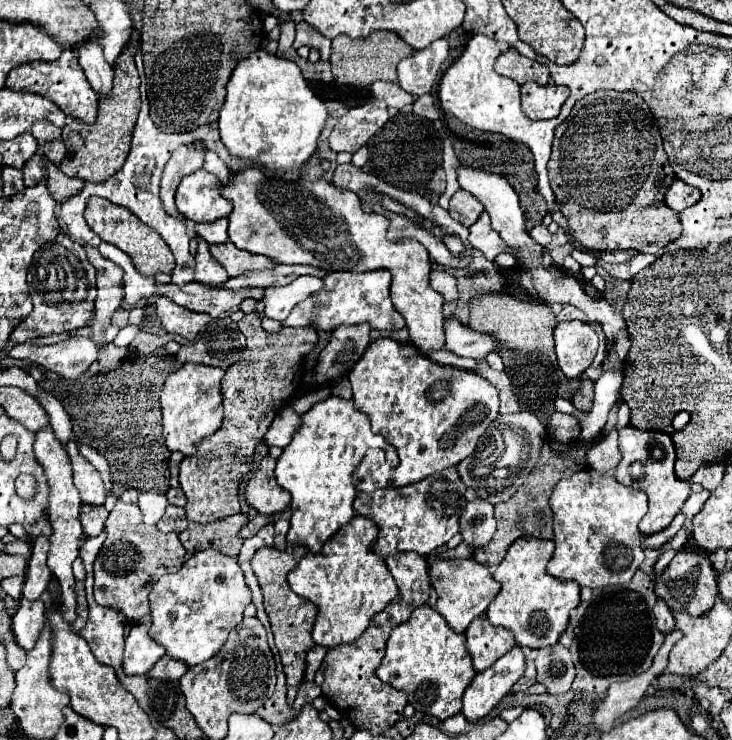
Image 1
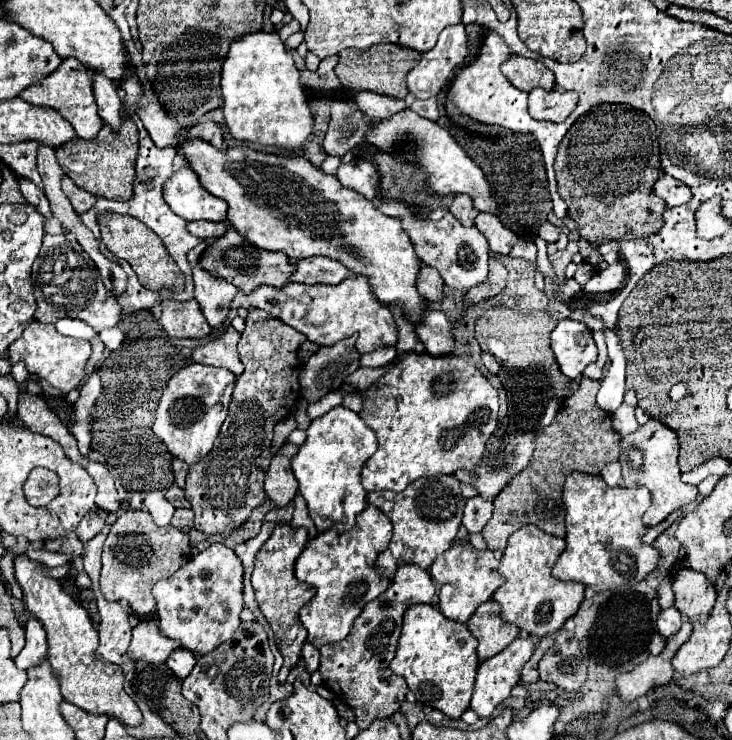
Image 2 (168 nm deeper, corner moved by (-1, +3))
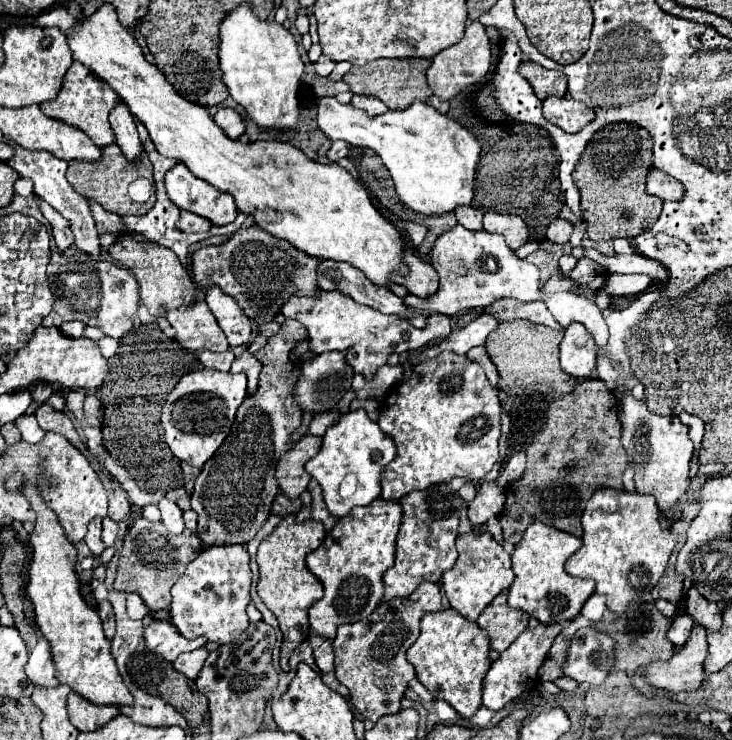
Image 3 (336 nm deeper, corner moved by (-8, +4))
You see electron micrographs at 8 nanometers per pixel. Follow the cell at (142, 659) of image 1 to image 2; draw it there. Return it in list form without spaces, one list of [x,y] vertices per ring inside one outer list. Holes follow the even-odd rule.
[[[141,620],[133,628],[133,640],[127,654],[131,660],[143,660],[147,664],[161,664],[179,646],[181,646],[179,640],[171,640],[159,632],[157,620]]]

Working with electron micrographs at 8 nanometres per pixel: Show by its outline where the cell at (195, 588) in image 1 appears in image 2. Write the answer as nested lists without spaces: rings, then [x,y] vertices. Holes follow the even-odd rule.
[[[211,544],[183,564],[173,576],[159,580],[153,586],[153,596],[157,598],[159,630],[169,638],[181,640],[183,648],[193,654],[207,654],[229,640],[241,624],[239,614],[245,606],[243,564],[231,548]]]

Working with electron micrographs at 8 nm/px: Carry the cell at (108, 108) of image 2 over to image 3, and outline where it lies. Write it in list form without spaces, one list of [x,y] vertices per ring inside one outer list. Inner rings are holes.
[[[122,101],[110,111],[110,125],[116,133],[116,143],[126,159],[136,159],[142,153],[142,143],[138,139],[134,121],[134,115]]]

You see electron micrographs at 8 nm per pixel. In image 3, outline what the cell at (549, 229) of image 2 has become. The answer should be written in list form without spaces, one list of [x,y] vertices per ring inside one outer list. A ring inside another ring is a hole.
[[[554,219],[550,225],[548,225],[548,231],[546,231],[546,237],[554,243],[566,243],[570,239],[570,233],[572,233],[572,225],[564,219]]]

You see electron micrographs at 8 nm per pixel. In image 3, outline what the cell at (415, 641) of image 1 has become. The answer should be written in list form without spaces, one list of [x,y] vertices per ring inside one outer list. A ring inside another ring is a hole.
[[[454,609],[438,611],[438,613],[426,613],[420,621],[420,635],[414,641],[414,645],[406,651],[406,659],[414,665],[418,681],[432,693],[436,701],[446,701],[450,703],[460,717],[472,717],[478,707],[482,705],[482,679],[492,665],[490,657],[490,645],[488,645],[488,635],[484,629],[480,629],[474,621],[468,621],[466,617],[458,615]]]

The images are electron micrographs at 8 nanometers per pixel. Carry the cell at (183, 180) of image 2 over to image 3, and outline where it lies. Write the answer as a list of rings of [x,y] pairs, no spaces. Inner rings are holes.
[[[178,163],[166,173],[168,199],[180,209],[210,219],[214,225],[228,225],[236,219],[238,209],[232,195],[218,191],[198,179],[184,163]]]

